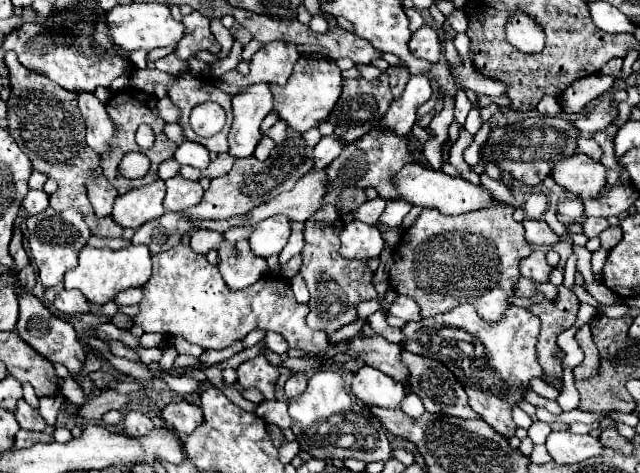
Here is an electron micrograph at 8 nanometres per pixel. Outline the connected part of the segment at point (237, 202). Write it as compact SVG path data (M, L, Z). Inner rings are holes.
M289 131L285 143L277 145L267 161L257 161L255 157L237 159L227 177L213 179L211 187L203 195L203 201L197 207L189 207L185 211L195 219L227 219L229 215L247 213L249 209L267 203L275 195L293 189L295 183L301 179L301 175L313 169L313 163L315 163L313 147L309 147L299 133Z

